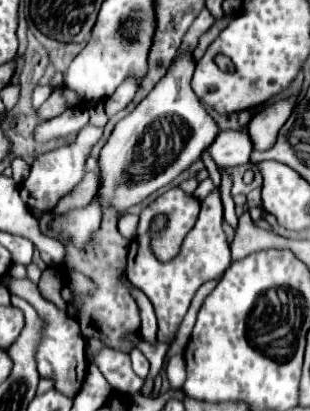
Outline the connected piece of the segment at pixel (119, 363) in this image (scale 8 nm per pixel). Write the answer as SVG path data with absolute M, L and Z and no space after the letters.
M101 348L93 354L91 364L95 364L105 380L111 384L111 388L125 392L125 394L137 394L143 386L143 380L133 374L131 370L131 360L127 354L111 350L111 348Z

